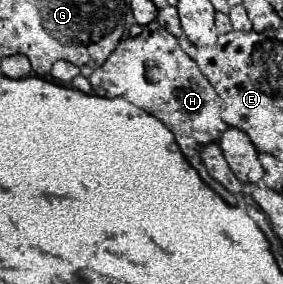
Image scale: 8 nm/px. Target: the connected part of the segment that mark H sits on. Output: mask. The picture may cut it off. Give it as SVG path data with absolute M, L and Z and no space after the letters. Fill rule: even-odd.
M159 22L147 24L137 38L119 42L113 54L103 62L103 66L89 76L89 82L93 86L93 94L103 98L121 96L137 108L143 108L147 114L159 118L175 136L175 144L179 146L187 162L199 172L199 178L229 206L239 206L239 200L229 194L223 186L213 182L207 176L205 166L201 164L201 154L205 146L217 142L227 130L227 124L219 116L219 96L215 94L207 78L201 74L197 64L187 58L185 52L179 48L177 38L173 38L173 34L169 34ZM149 72L155 72L155 78L151 78Z

